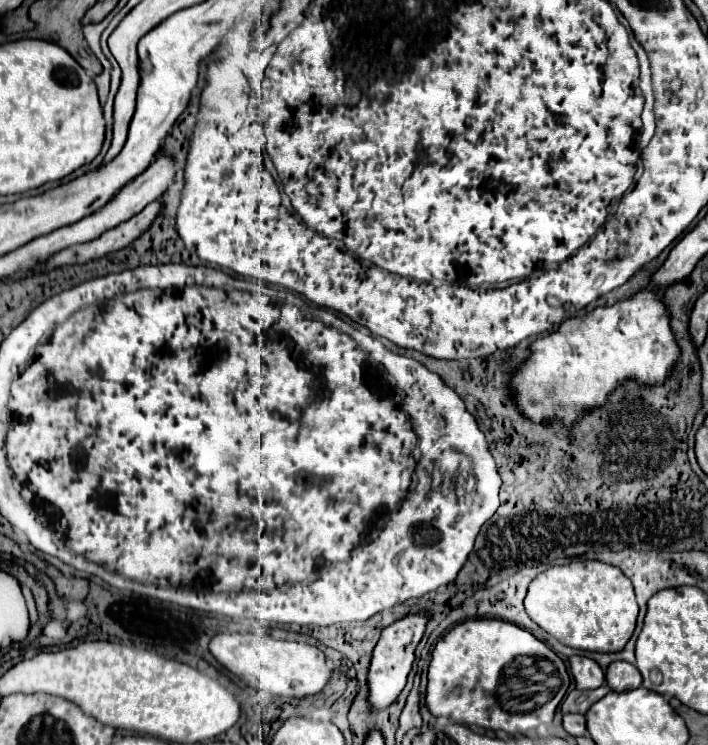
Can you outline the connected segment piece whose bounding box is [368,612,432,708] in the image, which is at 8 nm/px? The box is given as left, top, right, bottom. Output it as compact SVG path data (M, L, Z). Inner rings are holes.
M416 612L416 614L408 614L400 620L396 620L394 624L390 624L388 628L382 630L382 636L374 648L372 664L368 670L368 684L370 684L370 698L368 700L374 708L390 706L396 700L396 696L402 692L402 688L406 684L406 676L408 676L412 662L414 662L414 650L420 644L430 618L432 618L430 612Z

